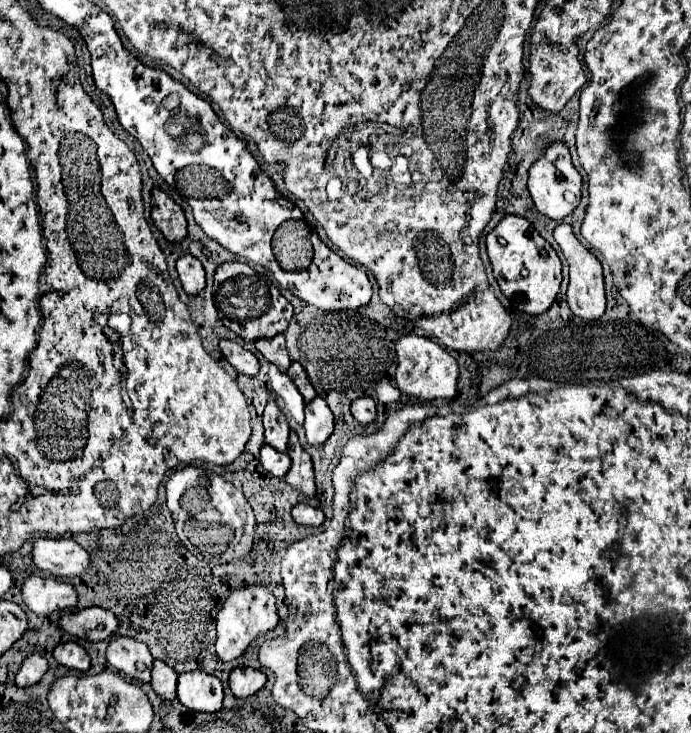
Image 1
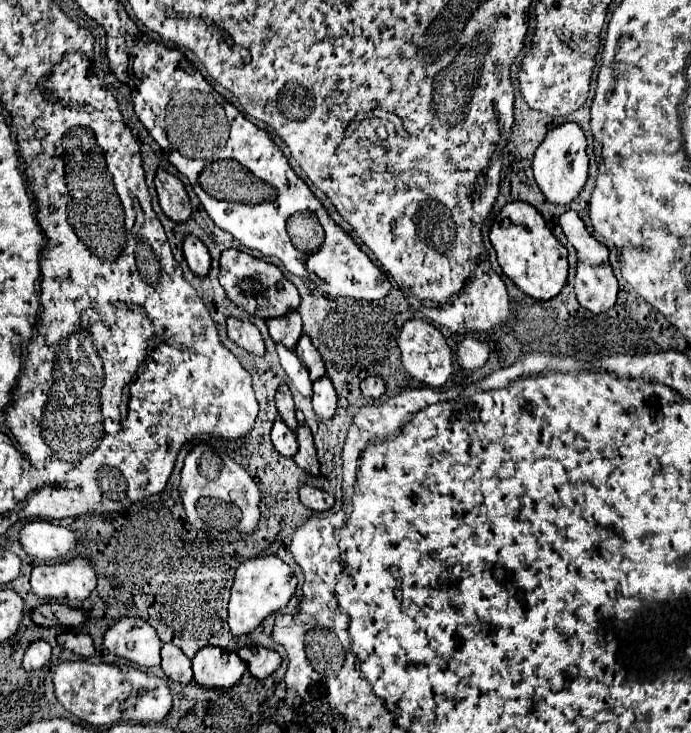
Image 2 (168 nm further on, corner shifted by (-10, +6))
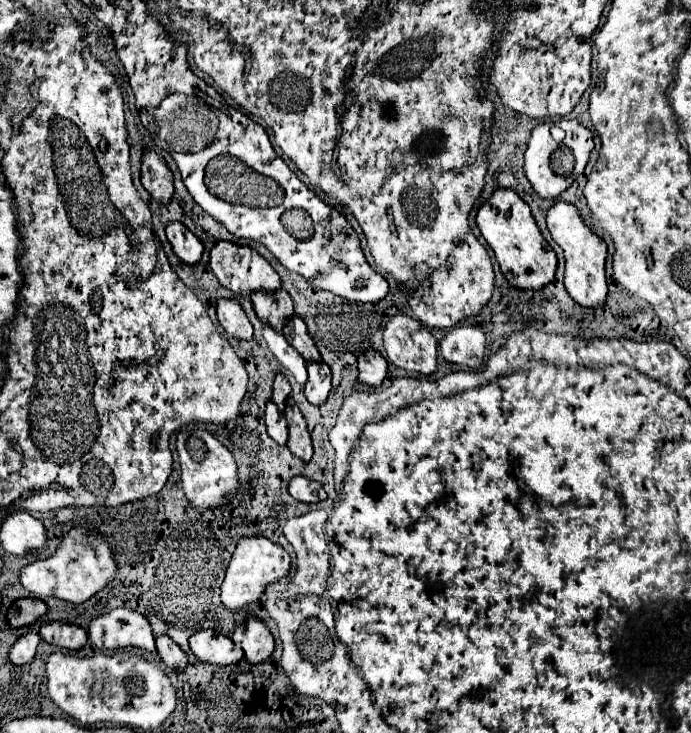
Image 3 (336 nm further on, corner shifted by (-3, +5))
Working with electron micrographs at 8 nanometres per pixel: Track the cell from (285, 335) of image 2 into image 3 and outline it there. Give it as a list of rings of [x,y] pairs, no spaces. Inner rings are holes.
[[[278,289],[274,293],[258,291],[258,293],[252,293],[250,299],[254,303],[254,309],[256,309],[260,321],[272,325],[274,329],[282,331],[286,319],[294,315],[292,297],[284,289]]]

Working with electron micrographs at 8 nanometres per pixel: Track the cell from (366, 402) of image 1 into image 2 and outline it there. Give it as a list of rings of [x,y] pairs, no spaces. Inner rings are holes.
[[[369,376],[367,380],[363,380],[361,384],[361,392],[363,396],[367,398],[373,398],[373,400],[379,400],[383,394],[385,394],[385,382],[381,376]]]

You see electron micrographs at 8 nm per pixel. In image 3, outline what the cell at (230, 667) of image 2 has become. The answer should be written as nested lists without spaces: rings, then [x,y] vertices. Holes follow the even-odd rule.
[[[212,629],[194,633],[190,637],[190,649],[200,661],[216,665],[232,665],[244,657],[242,649],[230,637],[224,637]]]

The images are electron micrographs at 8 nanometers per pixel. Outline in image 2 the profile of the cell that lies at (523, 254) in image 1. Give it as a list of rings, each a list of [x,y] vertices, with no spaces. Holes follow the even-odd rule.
[[[511,202],[495,218],[491,226],[491,244],[497,252],[497,260],[505,276],[527,296],[535,300],[555,298],[567,282],[567,248],[553,236],[541,214],[527,202]],[[507,220],[509,226],[503,228],[501,222]]]

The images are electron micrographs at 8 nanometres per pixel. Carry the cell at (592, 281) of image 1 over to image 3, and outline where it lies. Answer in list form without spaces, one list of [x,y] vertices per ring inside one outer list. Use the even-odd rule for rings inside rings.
[[[556,201],[546,215],[548,231],[552,239],[562,247],[564,259],[566,259],[566,273],[564,273],[564,285],[568,295],[580,303],[582,307],[596,307],[606,301],[608,285],[606,285],[606,275],[604,275],[604,265],[606,265],[606,253],[608,245],[584,223],[582,215],[572,203],[566,201]]]

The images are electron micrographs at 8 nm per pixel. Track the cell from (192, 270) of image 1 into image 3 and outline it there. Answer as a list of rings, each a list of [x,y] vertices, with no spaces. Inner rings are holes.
[[[178,221],[166,225],[166,237],[174,249],[174,253],[188,265],[196,265],[202,257],[202,243],[200,239],[186,229],[184,225],[180,225]]]

